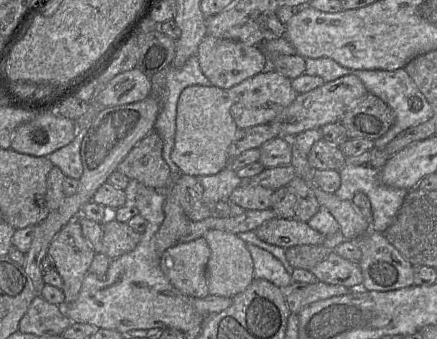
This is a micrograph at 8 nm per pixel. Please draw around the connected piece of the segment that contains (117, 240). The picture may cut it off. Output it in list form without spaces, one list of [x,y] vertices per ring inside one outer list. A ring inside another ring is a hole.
[[[107,218],[102,223],[102,229],[101,253],[111,260],[134,250],[141,239],[141,233],[115,218]]]

